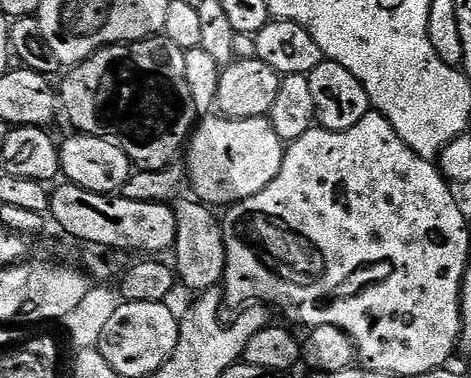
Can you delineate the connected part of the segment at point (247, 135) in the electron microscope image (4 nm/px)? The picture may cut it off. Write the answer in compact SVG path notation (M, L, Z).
M213 117L195 126L184 155L185 174L195 200L211 208L229 208L264 189L280 173L284 154L282 138L272 129L269 118L227 119Z

